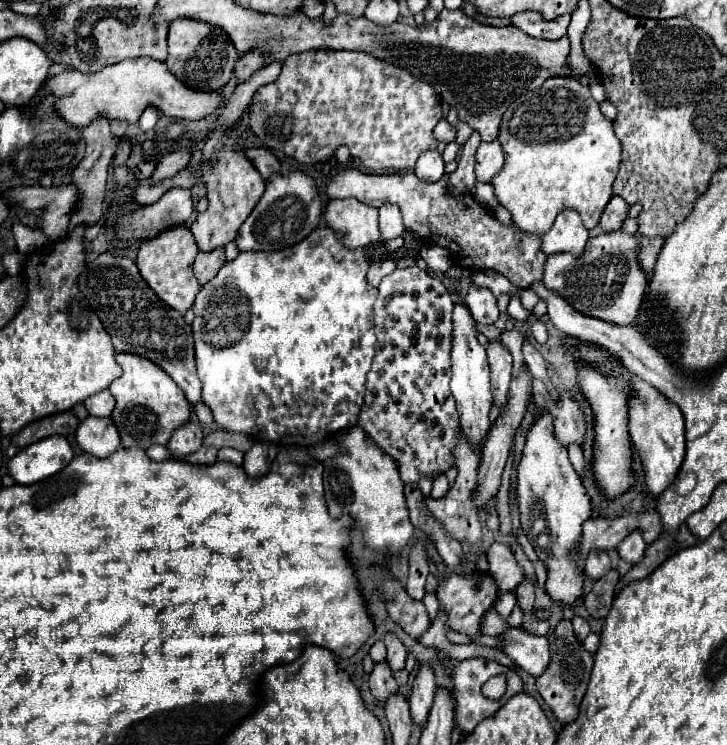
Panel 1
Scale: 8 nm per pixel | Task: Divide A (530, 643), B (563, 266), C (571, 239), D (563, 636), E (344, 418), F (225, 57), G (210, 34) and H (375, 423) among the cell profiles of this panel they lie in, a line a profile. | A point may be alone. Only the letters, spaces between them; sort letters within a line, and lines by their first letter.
A
B
C
D
E
F G
H

